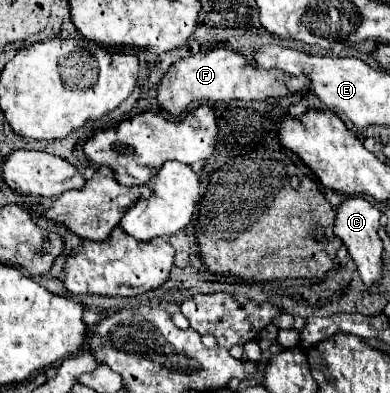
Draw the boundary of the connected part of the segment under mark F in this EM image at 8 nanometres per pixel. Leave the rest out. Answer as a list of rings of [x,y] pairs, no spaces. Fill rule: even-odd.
[[[208,50],[198,52],[188,58],[176,60],[170,70],[162,76],[158,84],[158,106],[164,110],[184,110],[184,108],[196,108],[196,106],[210,106],[216,102],[234,102],[234,100],[248,100],[250,102],[262,102],[268,98],[284,98],[296,92],[306,92],[306,76],[290,76],[282,70],[264,70],[246,60],[242,54],[232,50]],[[240,76],[240,78],[238,78]],[[284,88],[290,88],[284,92]]]

